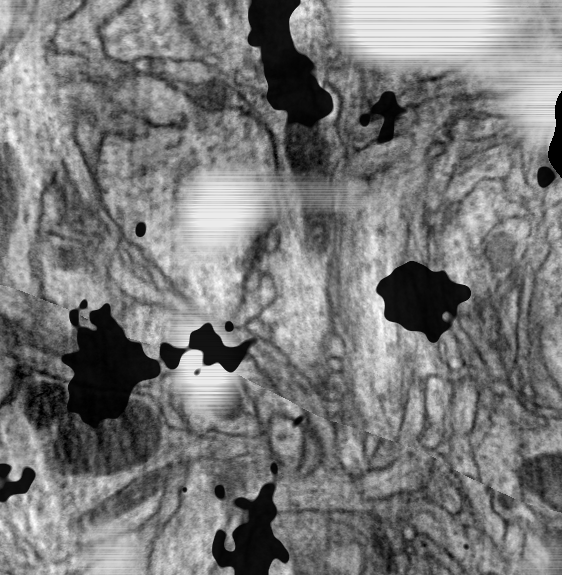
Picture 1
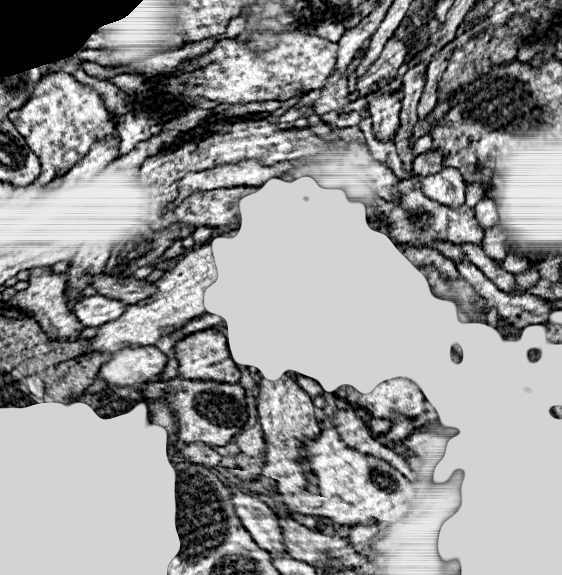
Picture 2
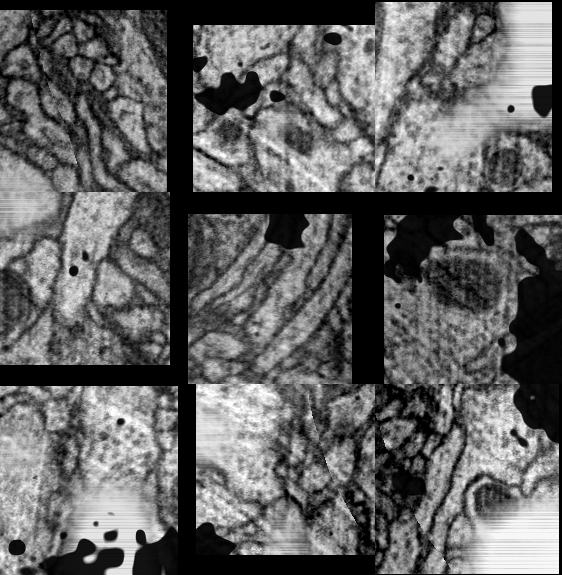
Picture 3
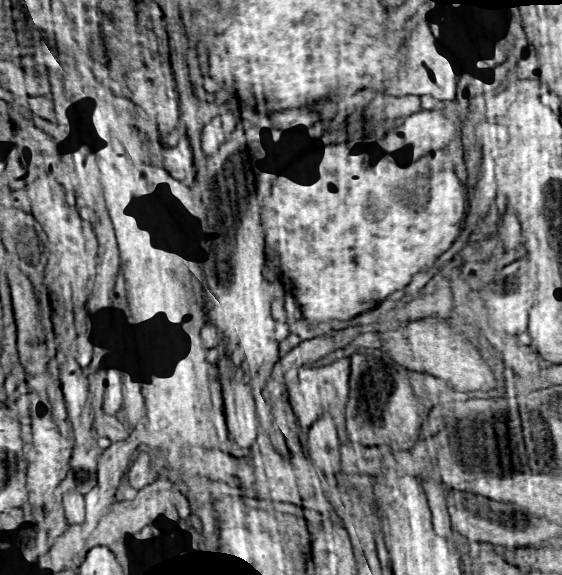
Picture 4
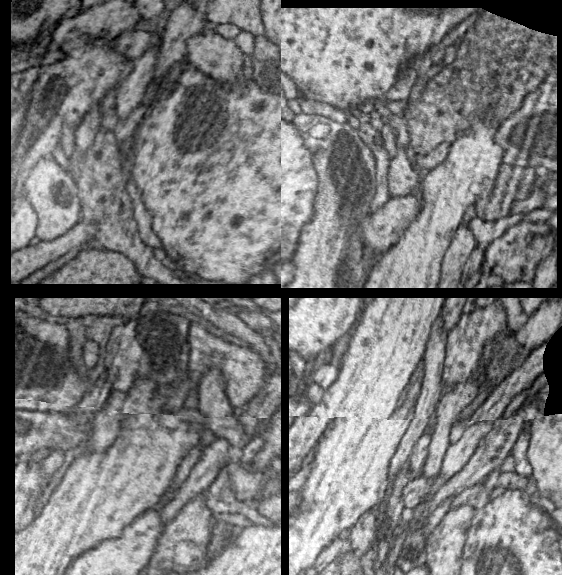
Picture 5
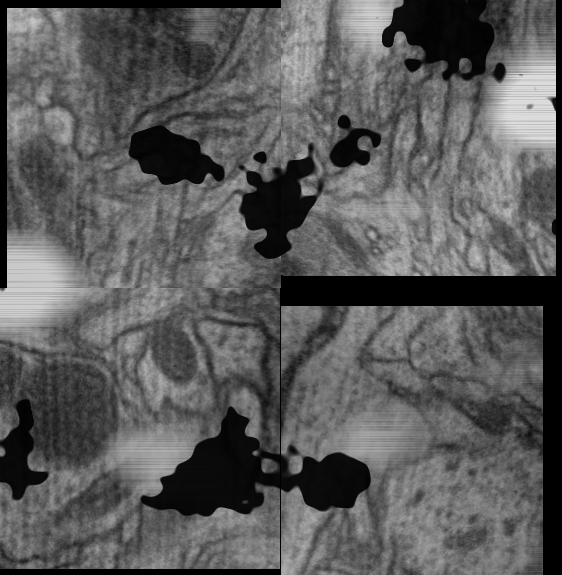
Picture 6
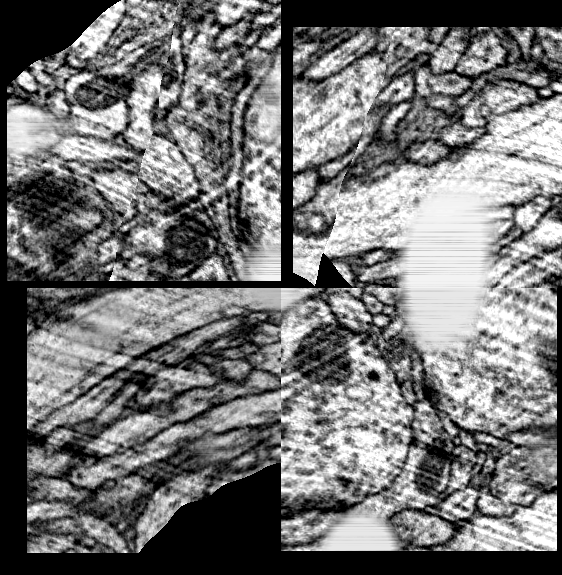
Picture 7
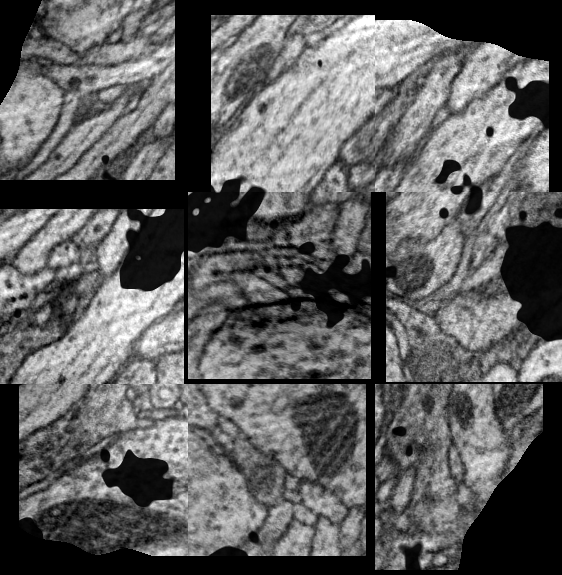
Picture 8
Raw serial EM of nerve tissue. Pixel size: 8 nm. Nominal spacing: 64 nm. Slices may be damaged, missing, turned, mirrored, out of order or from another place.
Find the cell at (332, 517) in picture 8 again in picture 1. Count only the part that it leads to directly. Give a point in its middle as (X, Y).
(149, 97)

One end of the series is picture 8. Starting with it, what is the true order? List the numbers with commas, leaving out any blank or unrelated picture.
8, 7, 5, 4, 1, 6, 2, 3

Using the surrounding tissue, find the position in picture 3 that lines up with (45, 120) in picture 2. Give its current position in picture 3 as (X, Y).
(506, 453)

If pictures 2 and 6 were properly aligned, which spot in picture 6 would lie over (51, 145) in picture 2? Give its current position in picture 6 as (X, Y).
(485, 188)

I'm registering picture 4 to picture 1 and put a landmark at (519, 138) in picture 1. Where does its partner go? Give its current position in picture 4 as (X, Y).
(14, 119)

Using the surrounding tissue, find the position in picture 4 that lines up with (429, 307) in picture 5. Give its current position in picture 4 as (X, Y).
(125, 230)

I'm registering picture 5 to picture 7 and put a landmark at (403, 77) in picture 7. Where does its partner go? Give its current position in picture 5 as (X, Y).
(214, 438)

